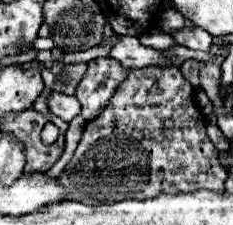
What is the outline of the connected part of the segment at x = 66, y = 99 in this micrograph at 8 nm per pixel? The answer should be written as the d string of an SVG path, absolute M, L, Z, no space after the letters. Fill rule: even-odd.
M50 93L48 97L48 109L50 113L54 113L56 117L60 117L62 121L72 121L76 115L80 115L80 105L78 105L78 99L76 97L70 97L70 95L64 95L64 93Z

